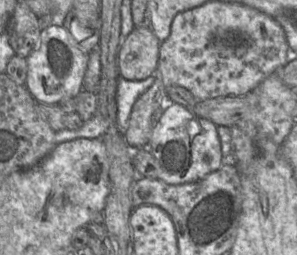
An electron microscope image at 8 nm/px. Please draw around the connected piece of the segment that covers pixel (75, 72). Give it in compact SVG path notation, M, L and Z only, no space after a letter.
M58 25L43 28L40 46L26 57L28 70L25 86L39 103L57 105L63 99L72 99L83 90L88 58L89 54L75 45L66 28Z

